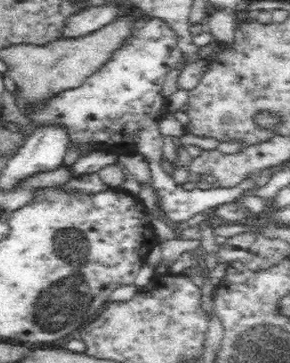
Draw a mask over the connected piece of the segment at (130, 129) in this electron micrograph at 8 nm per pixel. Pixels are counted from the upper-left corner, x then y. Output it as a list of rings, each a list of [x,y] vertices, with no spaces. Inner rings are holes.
[[[145,19],[137,31],[114,50],[110,59],[85,79],[80,88],[58,93],[50,103],[28,117],[32,127],[63,123],[69,131],[71,143],[85,147],[84,154],[89,152],[88,149],[107,150],[112,143],[123,143],[126,147],[132,145],[132,149],[144,155],[150,167],[159,213],[168,224],[184,223],[204,209],[239,200],[244,187],[179,186],[172,180],[162,154],[164,139],[159,130],[159,121],[168,112],[168,102],[160,92],[169,71],[182,61],[182,57],[170,24],[163,19]]]

